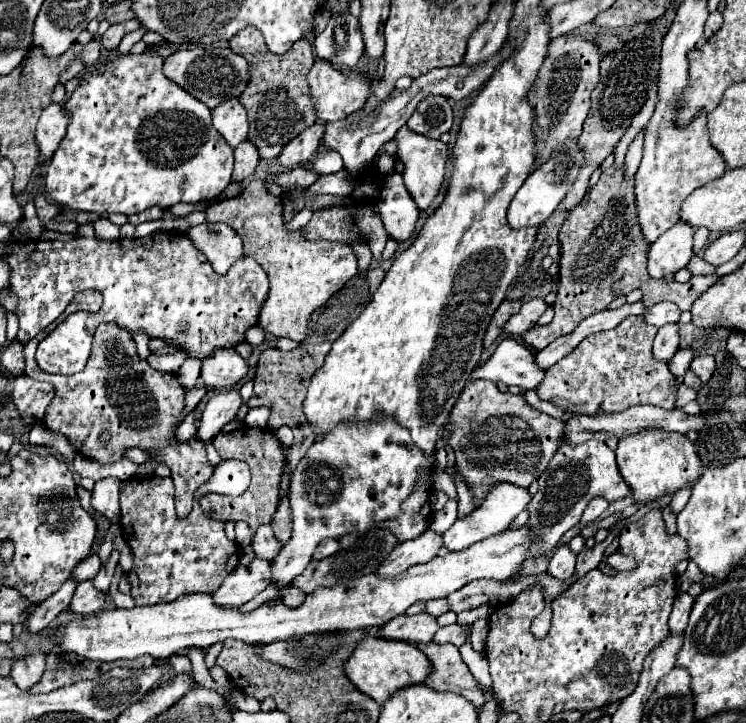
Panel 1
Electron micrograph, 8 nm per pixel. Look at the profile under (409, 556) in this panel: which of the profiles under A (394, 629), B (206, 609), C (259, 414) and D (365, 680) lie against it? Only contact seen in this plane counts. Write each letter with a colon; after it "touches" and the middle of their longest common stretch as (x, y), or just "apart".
A: apart
B: touches (404, 570)
C: apart
D: apart

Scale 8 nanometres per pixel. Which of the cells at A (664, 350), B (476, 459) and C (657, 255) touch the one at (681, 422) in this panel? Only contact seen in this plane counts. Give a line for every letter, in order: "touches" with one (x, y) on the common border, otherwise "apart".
A: apart
B: touches (564, 432)
C: apart

